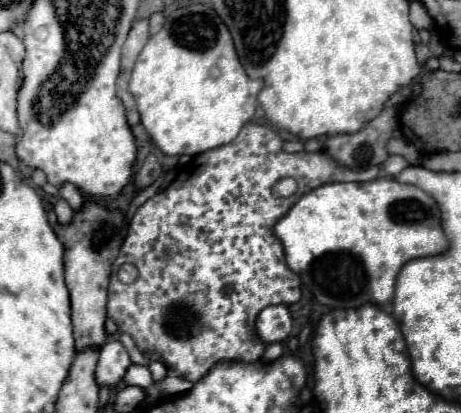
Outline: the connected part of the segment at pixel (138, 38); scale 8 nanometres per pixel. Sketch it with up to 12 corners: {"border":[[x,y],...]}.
{"border":[[134,21],[122,47],[116,95],[132,127],[140,123],[134,97],[128,93],[132,67],[146,45],[148,21]]}

